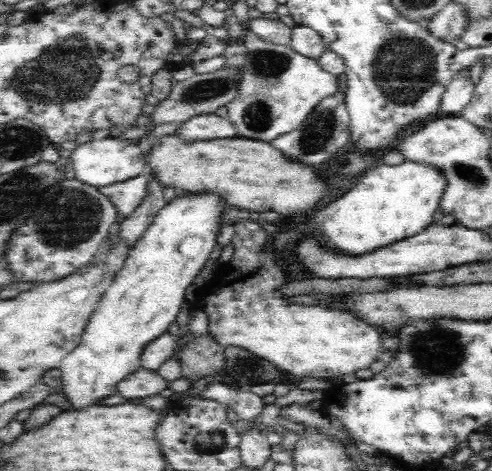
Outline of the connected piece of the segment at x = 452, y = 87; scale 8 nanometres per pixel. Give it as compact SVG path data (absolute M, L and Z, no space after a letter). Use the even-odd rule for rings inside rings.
M470 70L455 72L446 85L440 100L439 112L444 115L458 115L472 98L475 85L470 77Z

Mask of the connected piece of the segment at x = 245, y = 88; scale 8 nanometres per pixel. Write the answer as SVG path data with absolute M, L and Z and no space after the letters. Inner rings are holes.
M246 34L241 43L223 37L225 66L242 67L244 76L238 96L226 104L228 119L236 125L238 137L270 142L292 132L323 100L338 90L338 77L326 72L318 60L298 54L291 45L271 43Z

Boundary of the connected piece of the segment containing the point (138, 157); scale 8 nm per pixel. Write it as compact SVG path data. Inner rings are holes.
M109 136L102 138L102 140L91 139L79 144L71 152L70 158L72 165L74 165L75 178L99 188L146 173L144 151L143 144L134 144L130 140Z

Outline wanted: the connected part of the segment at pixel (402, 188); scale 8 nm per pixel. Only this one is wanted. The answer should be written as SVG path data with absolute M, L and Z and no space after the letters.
M408 159L397 166L384 163L365 173L344 196L321 208L312 218L308 218L308 221L320 229L321 235L329 245L343 252L359 255L423 232L434 222L434 213L441 206L446 190L448 190L448 177L444 175L442 169L432 163L420 163Z

